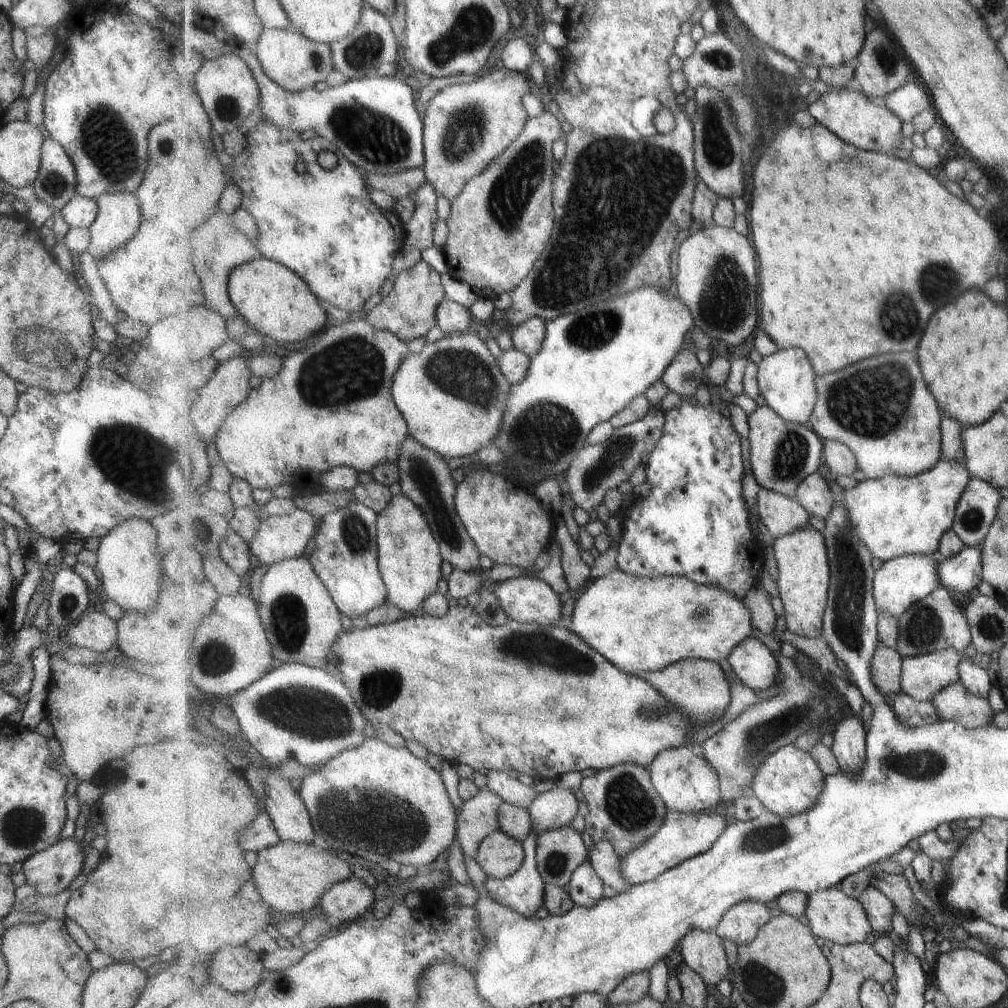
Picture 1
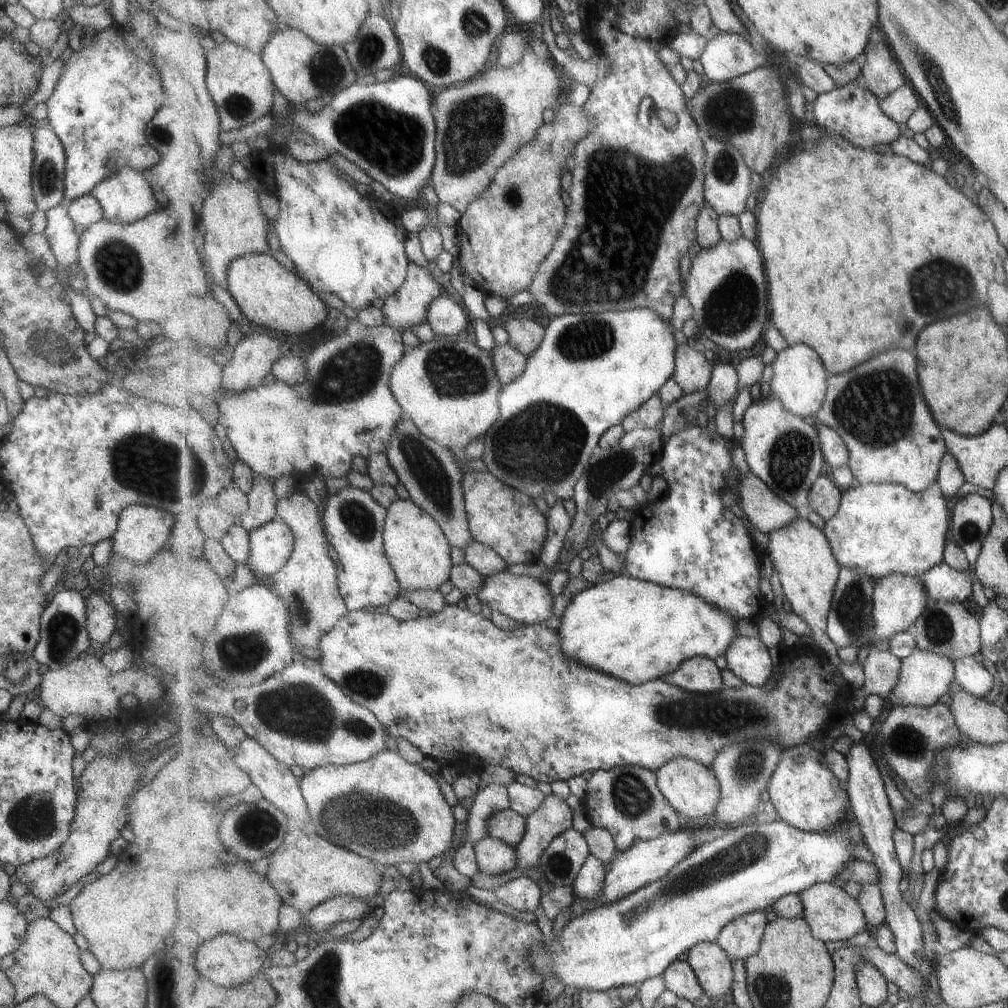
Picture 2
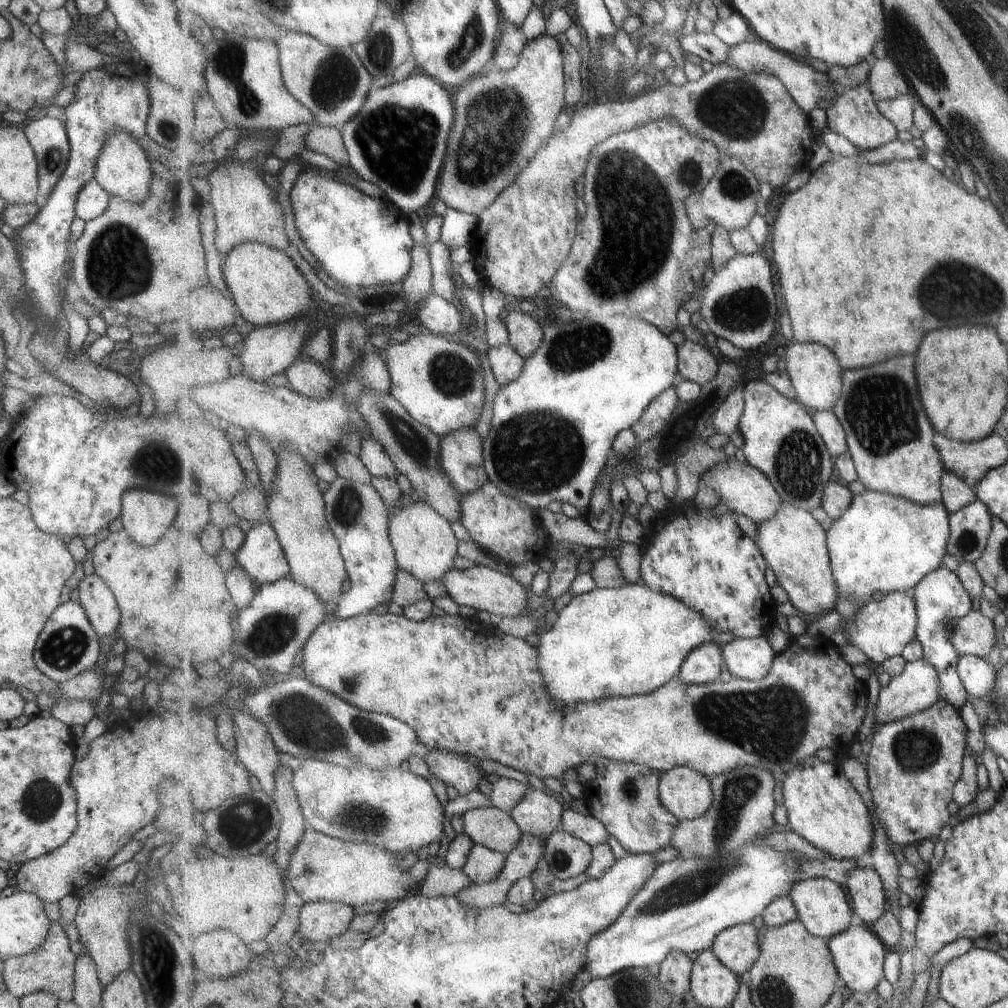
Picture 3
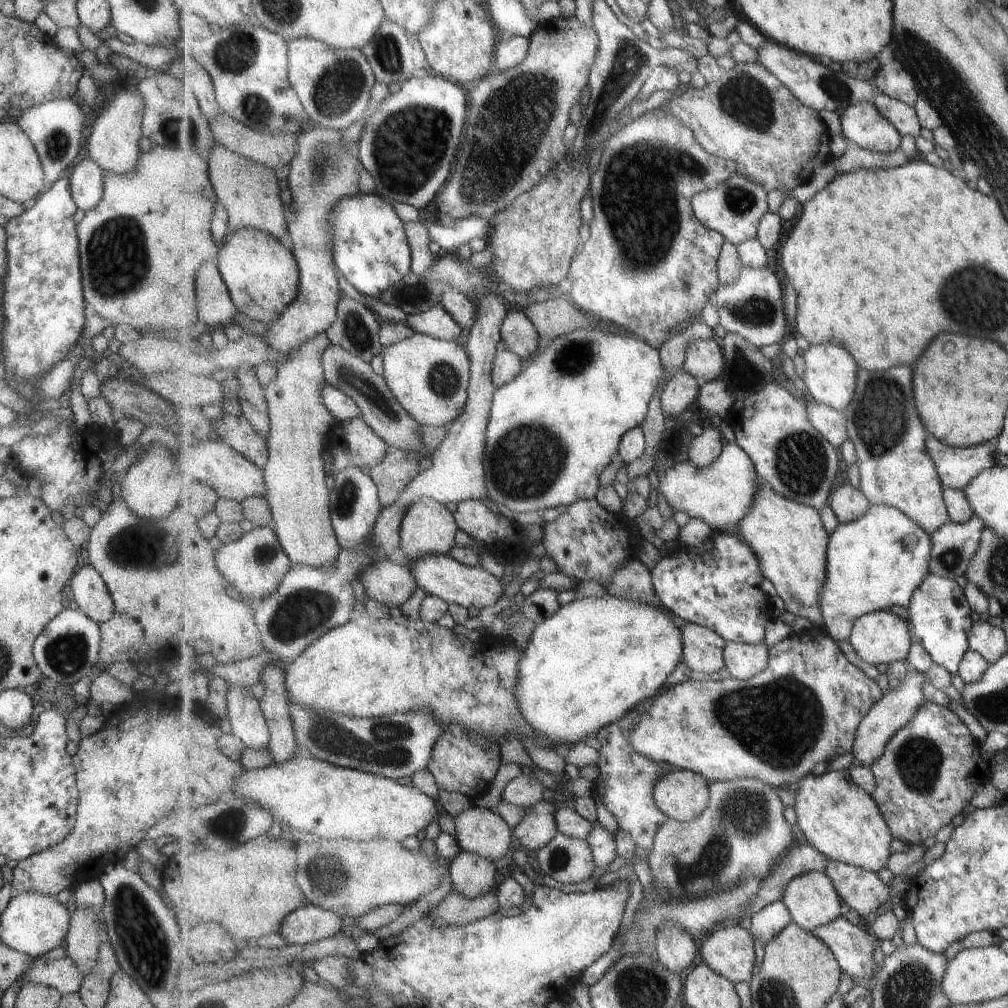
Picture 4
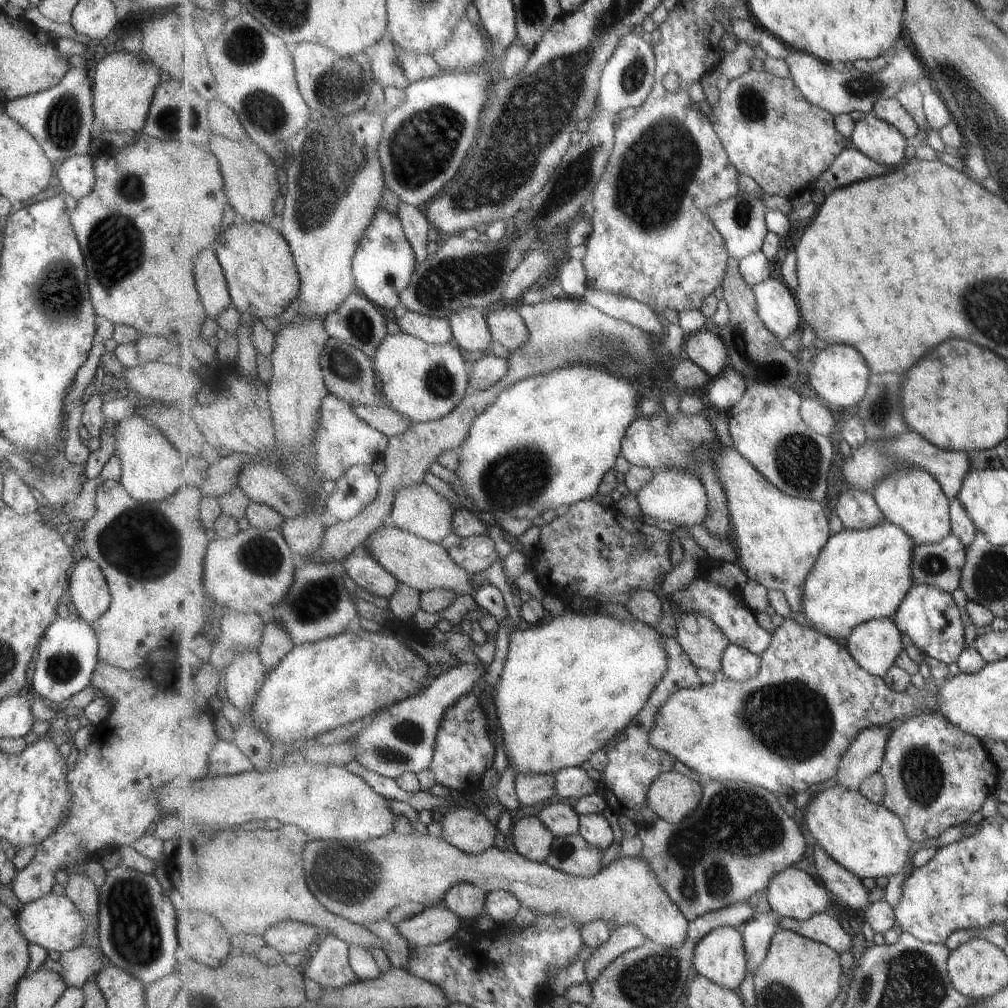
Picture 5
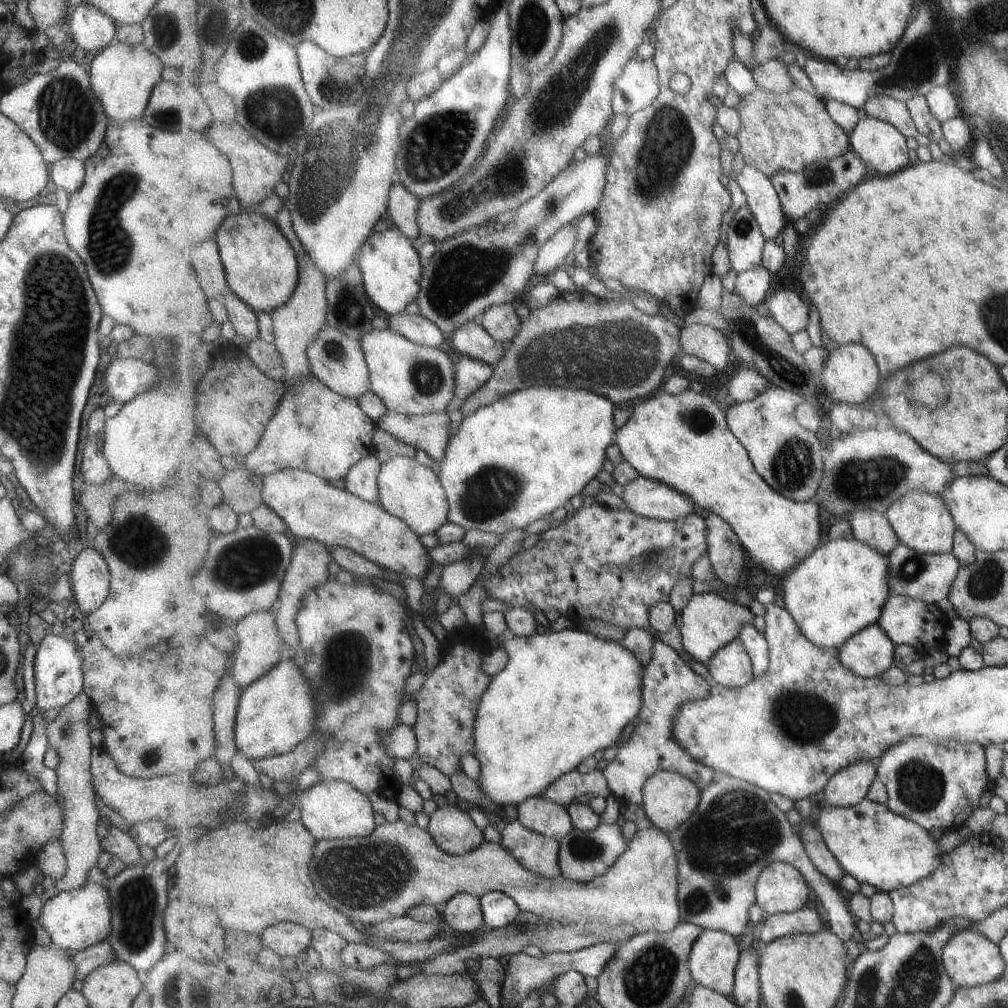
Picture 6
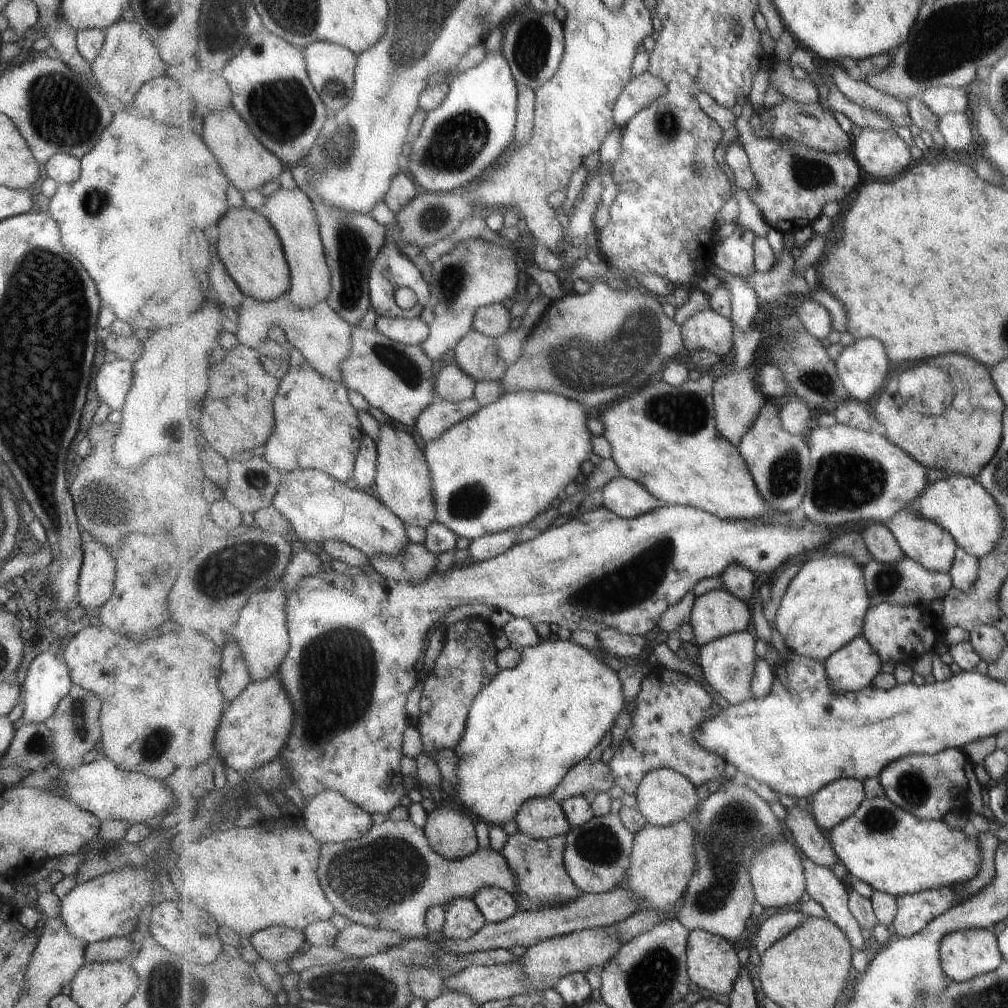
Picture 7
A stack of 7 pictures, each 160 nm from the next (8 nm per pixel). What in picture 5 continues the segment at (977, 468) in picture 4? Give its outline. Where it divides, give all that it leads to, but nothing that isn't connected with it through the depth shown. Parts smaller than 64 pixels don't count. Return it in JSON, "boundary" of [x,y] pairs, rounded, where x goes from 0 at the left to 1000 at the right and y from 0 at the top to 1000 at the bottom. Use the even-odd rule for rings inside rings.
{"boundary":[[[908,428],[896,430],[890,434],[884,434],[879,438],[860,438],[854,444],[845,446],[842,454],[837,454],[835,473],[837,478],[847,485],[866,490],[869,480],[887,467],[900,465],[916,465],[922,467],[935,482],[936,488],[944,495],[949,493],[955,484],[958,472],[963,468],[961,451],[955,447],[938,447],[925,438],[922,438],[915,431]]]}

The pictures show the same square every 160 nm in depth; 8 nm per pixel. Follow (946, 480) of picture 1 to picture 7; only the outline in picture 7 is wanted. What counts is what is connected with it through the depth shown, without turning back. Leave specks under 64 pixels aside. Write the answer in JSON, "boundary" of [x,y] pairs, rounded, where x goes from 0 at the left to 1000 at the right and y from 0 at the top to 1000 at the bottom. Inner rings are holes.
{"boundary":[[[817,548],[814,554],[802,556],[783,578],[768,620],[782,644],[802,653],[819,657],[828,647],[832,647],[842,637],[847,637],[855,631],[863,602],[864,591],[860,586],[858,563],[852,562],[848,554]]]}

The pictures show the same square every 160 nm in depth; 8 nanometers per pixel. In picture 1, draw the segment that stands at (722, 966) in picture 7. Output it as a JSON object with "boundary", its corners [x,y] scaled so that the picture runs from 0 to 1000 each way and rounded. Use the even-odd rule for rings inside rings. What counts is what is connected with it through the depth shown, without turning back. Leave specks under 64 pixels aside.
{"boundary":[[[741,894],[726,899],[710,921],[716,932],[728,933],[732,938],[746,936],[765,912],[764,898]]]}

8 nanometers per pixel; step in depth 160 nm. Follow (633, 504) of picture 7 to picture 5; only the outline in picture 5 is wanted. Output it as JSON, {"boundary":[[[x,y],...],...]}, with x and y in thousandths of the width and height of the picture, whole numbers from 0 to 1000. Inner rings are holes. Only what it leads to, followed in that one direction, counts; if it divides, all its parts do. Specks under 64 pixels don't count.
{"boundary":[[[671,463],[668,465],[656,464],[652,466],[649,469],[649,473],[647,474],[647,477],[645,478],[645,480],[642,482],[639,482],[638,486],[636,486],[636,488],[634,488],[634,490],[631,491],[630,493],[636,506],[636,510],[637,510],[637,513],[635,514],[636,517],[640,516],[640,518],[647,518],[647,516],[641,517],[642,513],[646,513],[646,514],[649,514],[650,516],[660,516],[660,518],[669,519],[670,522],[672,523],[684,524],[687,522],[691,522],[691,520],[698,520],[700,514],[704,512],[704,502],[703,502],[704,494],[703,494],[703,491],[701,490],[701,487],[699,485],[699,482],[695,474],[693,474],[693,472],[691,471],[688,471],[685,467],[677,467],[676,465],[672,465]]]}

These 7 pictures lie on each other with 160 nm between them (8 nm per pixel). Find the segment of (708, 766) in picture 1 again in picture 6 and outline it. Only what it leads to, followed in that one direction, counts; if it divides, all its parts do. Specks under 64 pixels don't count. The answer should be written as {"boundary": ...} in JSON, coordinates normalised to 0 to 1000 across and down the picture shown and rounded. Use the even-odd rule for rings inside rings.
{"boundary":[[[668,765],[654,766],[642,776],[639,782],[639,805],[647,818],[656,824],[667,825],[689,809],[696,794],[696,786],[692,778],[680,769]]]}

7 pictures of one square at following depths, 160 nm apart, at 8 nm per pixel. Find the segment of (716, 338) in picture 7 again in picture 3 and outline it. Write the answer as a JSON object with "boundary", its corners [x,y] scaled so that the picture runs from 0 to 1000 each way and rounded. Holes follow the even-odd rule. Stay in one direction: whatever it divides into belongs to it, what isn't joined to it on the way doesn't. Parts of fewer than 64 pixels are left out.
{"boundary":[[[682,336],[672,344],[674,373],[695,383],[711,373],[714,357],[705,351],[703,343]]]}

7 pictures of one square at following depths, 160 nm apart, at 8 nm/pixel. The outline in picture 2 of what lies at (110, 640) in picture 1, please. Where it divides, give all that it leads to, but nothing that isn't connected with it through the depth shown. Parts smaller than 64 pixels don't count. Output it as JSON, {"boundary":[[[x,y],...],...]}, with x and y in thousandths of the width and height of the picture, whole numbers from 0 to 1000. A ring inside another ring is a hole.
{"boundary":[[[84,586],[85,599],[84,623],[90,637],[102,639],[108,635],[114,625],[114,604],[111,598],[105,597],[97,586]]]}

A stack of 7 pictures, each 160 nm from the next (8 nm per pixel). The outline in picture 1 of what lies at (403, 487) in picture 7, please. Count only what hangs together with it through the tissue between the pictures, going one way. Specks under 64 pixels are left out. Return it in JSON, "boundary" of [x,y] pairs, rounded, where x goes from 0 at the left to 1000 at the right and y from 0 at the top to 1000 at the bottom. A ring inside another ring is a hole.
{"boundary":[[[401,489],[391,492],[382,508],[376,510],[375,553],[385,583],[385,597],[394,600],[405,611],[416,603],[420,604],[424,593],[434,588],[436,577],[441,573],[435,535],[416,501]]]}

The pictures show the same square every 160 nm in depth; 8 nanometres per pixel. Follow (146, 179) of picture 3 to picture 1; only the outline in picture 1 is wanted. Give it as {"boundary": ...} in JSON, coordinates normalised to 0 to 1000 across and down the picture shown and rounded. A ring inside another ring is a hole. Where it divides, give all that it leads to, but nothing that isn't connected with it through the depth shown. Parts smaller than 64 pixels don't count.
{"boundary":[[[133,190],[99,192],[94,196],[97,209],[87,224],[89,239],[85,246],[94,258],[121,245],[138,226],[139,206]]]}

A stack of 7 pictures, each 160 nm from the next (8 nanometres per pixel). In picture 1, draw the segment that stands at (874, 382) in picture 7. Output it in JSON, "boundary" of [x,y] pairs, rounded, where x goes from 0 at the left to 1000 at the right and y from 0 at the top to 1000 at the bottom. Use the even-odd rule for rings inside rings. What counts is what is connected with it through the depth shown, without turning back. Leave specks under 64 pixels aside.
{"boundary":[[[774,346],[769,351],[758,353],[752,361],[752,380],[761,401],[782,418],[803,422],[812,398],[812,371],[797,346]]]}

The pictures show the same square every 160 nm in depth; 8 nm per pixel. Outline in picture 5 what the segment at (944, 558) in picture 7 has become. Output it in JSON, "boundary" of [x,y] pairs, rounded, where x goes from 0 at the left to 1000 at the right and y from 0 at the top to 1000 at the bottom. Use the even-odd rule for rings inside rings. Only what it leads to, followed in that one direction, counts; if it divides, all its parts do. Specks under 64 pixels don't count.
{"boundary":[[[899,463],[887,467],[869,480],[866,491],[875,503],[879,516],[893,522],[907,536],[908,541],[933,539],[944,529],[942,494],[922,467]]]}

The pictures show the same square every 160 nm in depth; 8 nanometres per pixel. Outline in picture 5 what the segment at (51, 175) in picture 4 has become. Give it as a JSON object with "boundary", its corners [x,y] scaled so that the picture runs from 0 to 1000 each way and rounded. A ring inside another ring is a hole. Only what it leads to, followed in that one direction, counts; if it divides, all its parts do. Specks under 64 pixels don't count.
{"boundary":[[[70,65],[53,85],[12,97],[1,108],[37,140],[52,162],[63,161],[69,155],[89,152],[88,131],[93,117],[90,86],[84,67]]]}

